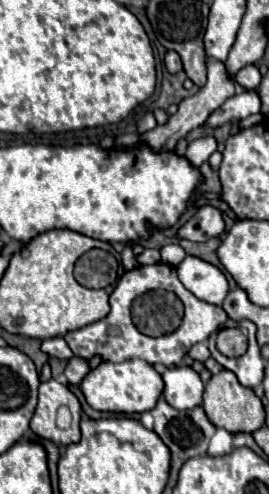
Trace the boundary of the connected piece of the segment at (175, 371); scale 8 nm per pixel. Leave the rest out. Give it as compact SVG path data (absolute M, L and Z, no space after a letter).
M162 368L164 398L176 410L190 410L202 404L204 384L192 368Z

